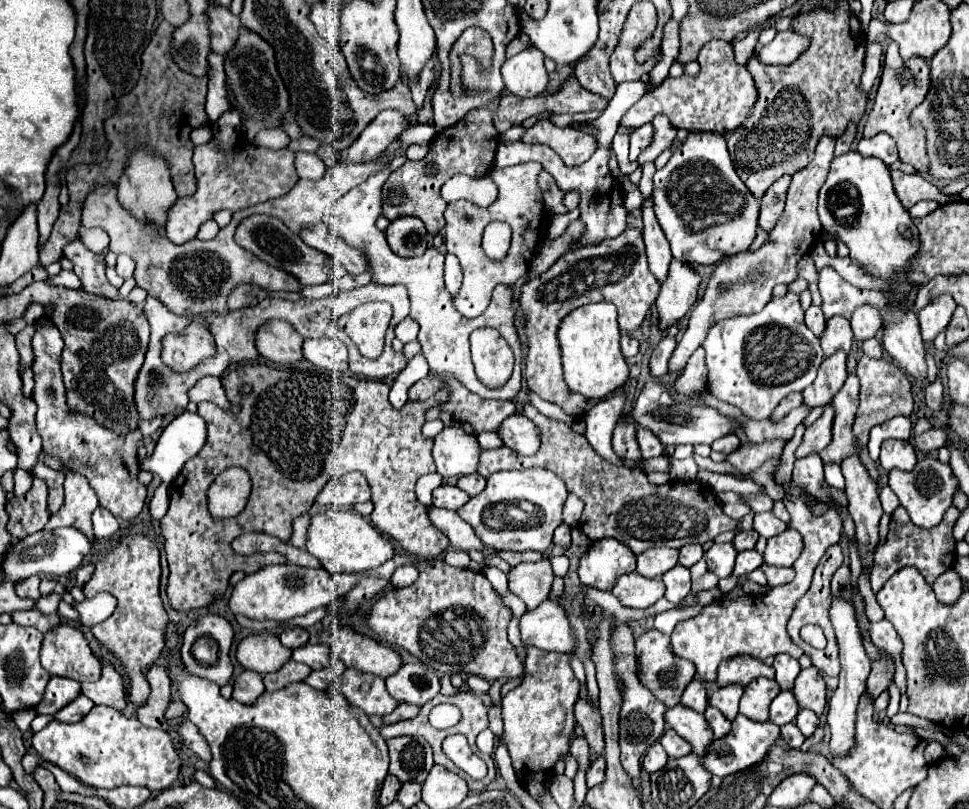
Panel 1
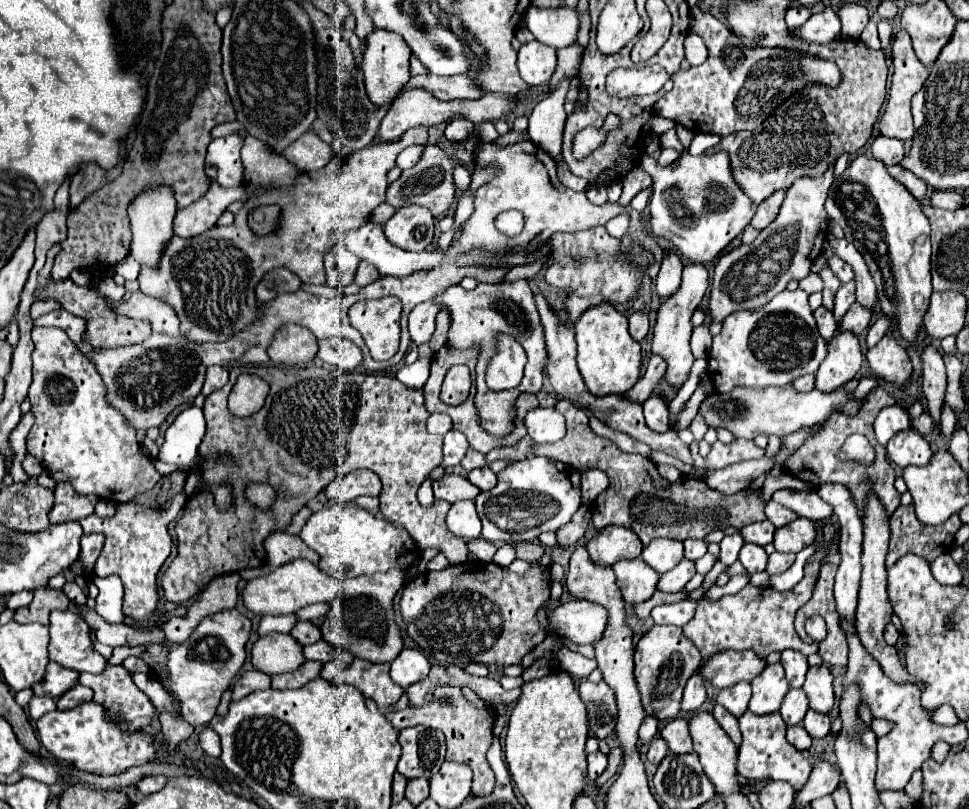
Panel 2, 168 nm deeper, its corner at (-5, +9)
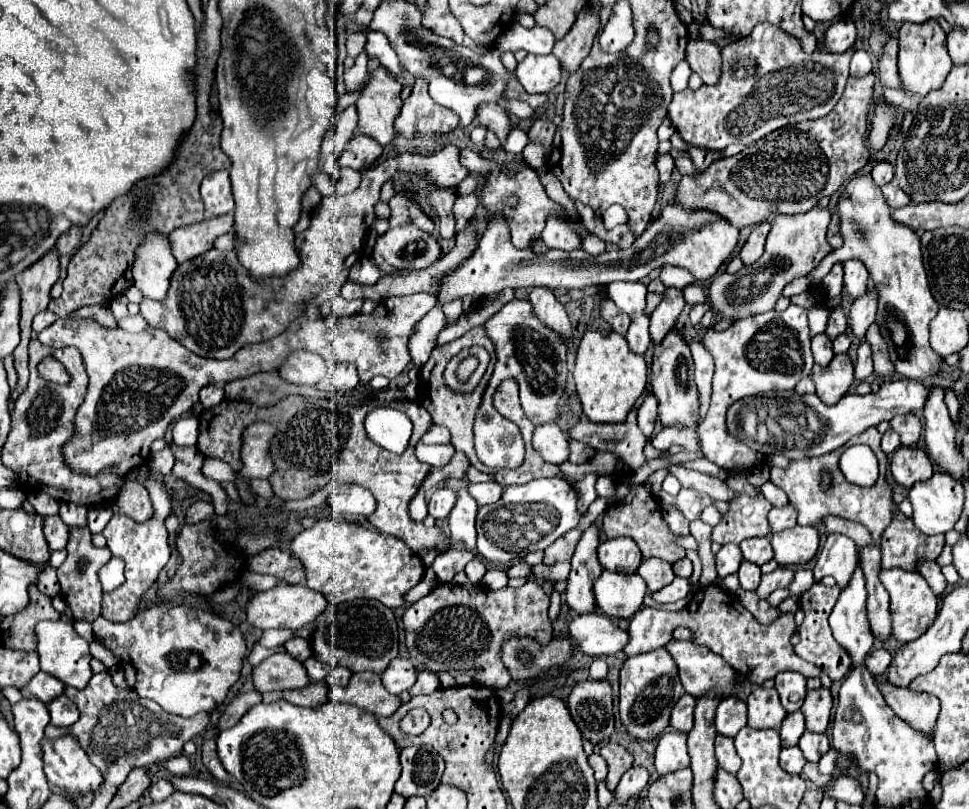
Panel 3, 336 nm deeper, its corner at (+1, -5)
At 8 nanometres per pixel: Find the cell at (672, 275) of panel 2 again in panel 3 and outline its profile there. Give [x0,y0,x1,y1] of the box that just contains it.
[649,288,685,344]

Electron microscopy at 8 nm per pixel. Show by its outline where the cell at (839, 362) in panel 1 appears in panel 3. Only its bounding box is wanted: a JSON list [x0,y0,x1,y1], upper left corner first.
[813,354,853,404]

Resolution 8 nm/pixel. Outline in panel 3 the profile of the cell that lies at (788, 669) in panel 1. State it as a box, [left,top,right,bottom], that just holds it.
[775,672,805,712]

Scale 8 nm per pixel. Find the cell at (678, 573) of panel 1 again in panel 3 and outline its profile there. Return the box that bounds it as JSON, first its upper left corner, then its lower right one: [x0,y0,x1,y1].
[651,576,691,604]

